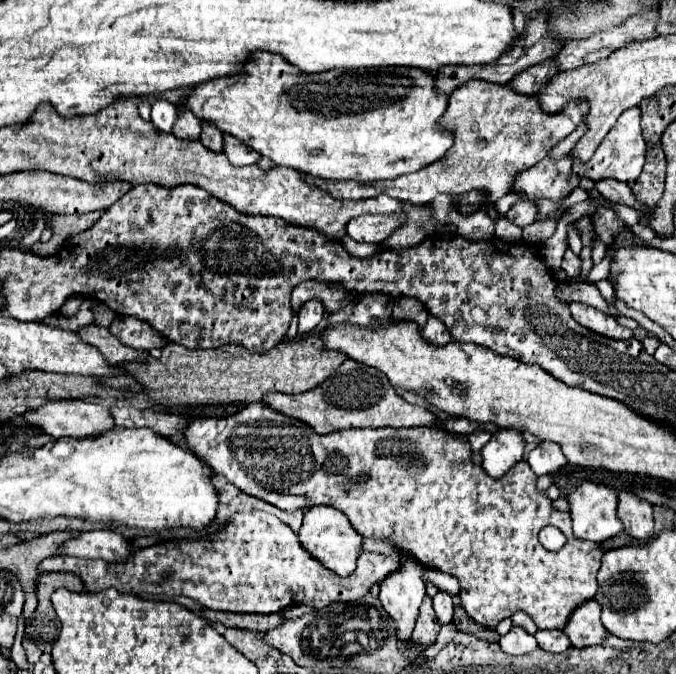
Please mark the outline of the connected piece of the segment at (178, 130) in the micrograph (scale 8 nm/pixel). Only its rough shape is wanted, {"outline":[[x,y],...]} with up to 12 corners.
{"outline":[[180,107],[172,133],[198,139],[200,119]]}

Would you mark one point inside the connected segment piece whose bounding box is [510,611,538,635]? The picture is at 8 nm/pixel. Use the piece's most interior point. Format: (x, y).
(520, 618)

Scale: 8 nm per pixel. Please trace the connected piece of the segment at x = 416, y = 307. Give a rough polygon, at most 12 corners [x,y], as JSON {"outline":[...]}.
{"outline":[[412,297],[394,301],[392,319],[426,325],[426,307]]}

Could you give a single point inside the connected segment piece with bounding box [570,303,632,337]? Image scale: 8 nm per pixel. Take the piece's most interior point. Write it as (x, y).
(599, 322)

